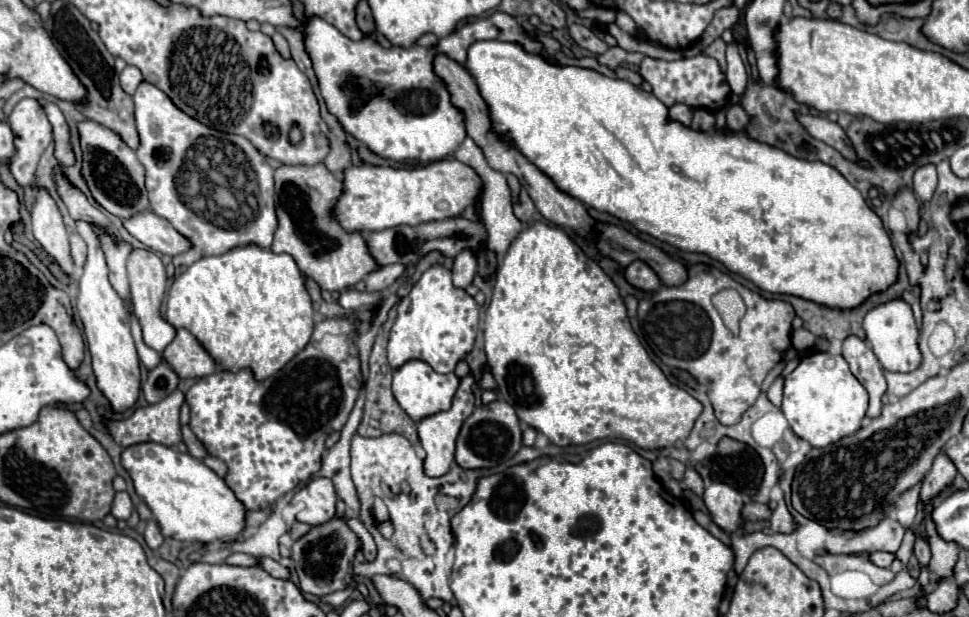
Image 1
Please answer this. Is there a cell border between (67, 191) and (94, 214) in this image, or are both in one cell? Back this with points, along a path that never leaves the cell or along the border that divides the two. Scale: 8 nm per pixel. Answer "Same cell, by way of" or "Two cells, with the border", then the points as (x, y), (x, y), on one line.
Same cell, by way of (80, 201)

